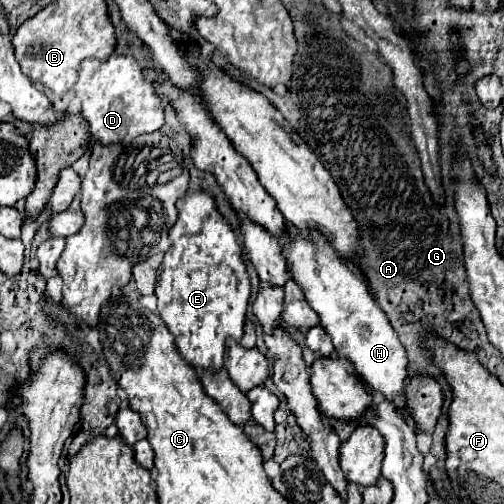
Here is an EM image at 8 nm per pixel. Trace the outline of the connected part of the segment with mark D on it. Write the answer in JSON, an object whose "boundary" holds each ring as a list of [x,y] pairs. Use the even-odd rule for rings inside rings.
{"boundary":[[[111,56],[105,62],[85,60],[79,68],[79,78],[75,84],[75,94],[81,98],[81,116],[87,122],[89,134],[101,142],[103,146],[109,144],[129,144],[133,138],[141,134],[151,134],[163,126],[163,104],[161,98],[155,94],[151,82],[143,78],[141,66],[129,56]]]}

